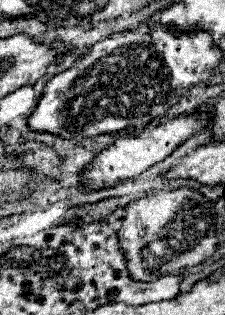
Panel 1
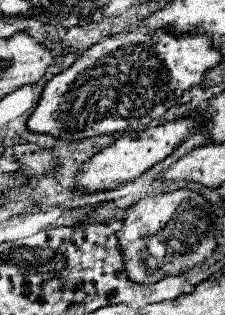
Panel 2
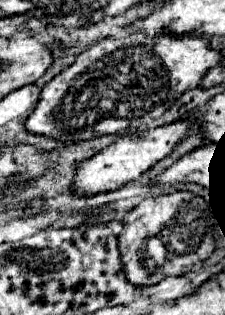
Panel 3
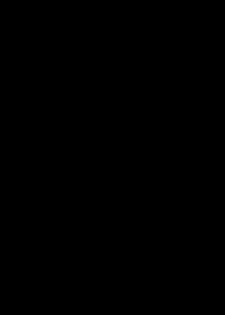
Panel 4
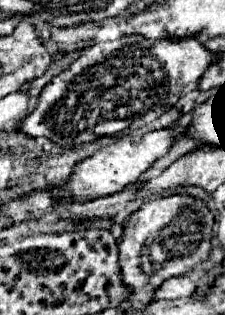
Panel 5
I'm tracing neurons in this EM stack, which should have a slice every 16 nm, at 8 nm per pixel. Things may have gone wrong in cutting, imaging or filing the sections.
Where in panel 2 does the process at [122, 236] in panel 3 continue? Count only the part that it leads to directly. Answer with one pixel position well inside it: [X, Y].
[164, 235]

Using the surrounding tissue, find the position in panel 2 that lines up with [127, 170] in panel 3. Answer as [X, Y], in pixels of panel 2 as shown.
[127, 170]

